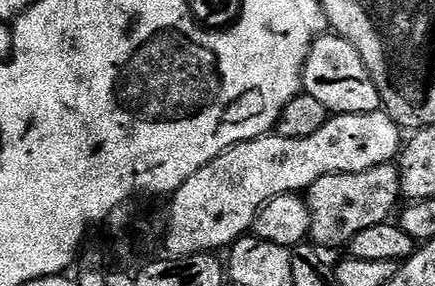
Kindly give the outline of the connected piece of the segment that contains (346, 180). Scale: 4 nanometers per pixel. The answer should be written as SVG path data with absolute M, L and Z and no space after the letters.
M388 164L356 174L321 176L321 180L307 187L305 201L311 213L310 241L320 248L346 247L357 232L365 232L365 228L373 228L373 224L388 221L396 213L401 202L399 167Z

